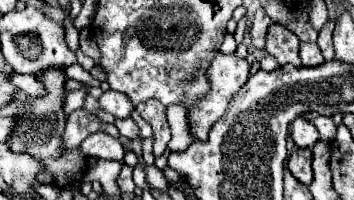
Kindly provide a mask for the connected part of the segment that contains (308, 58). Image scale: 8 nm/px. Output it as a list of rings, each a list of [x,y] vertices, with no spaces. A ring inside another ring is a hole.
[[[300,42],[300,58],[302,58],[304,66],[316,66],[316,64],[324,62],[316,42]]]

